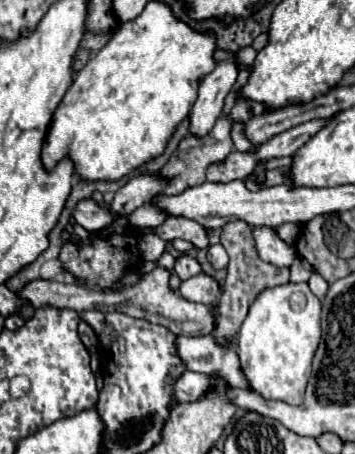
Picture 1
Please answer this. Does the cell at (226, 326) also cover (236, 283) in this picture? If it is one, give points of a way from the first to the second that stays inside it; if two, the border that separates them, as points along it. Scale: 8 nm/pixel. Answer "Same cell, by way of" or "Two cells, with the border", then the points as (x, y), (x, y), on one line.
Same cell, by way of (229, 327)

